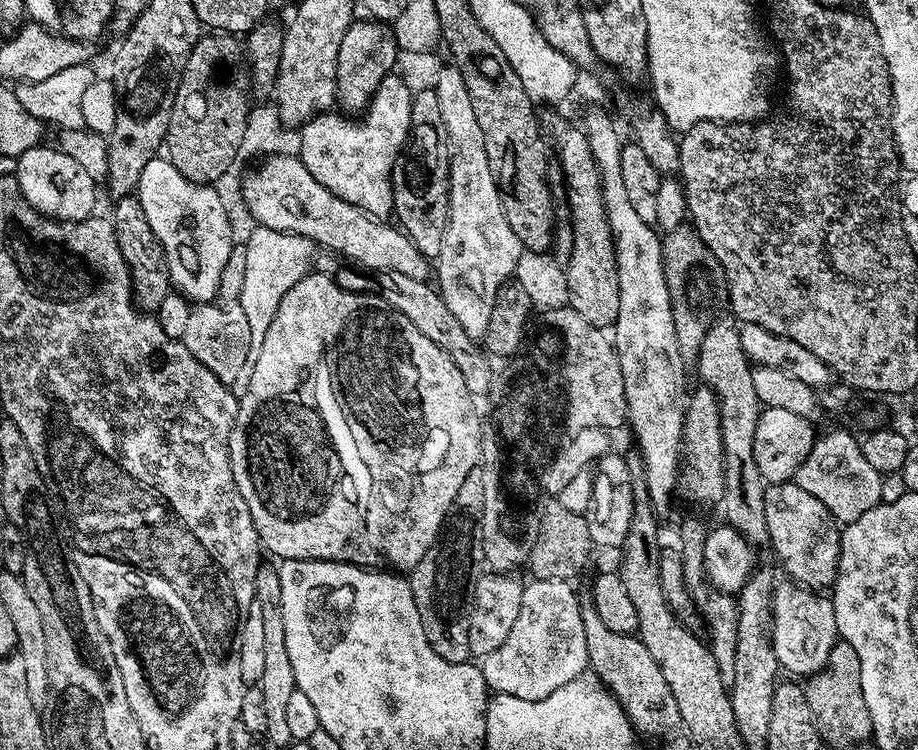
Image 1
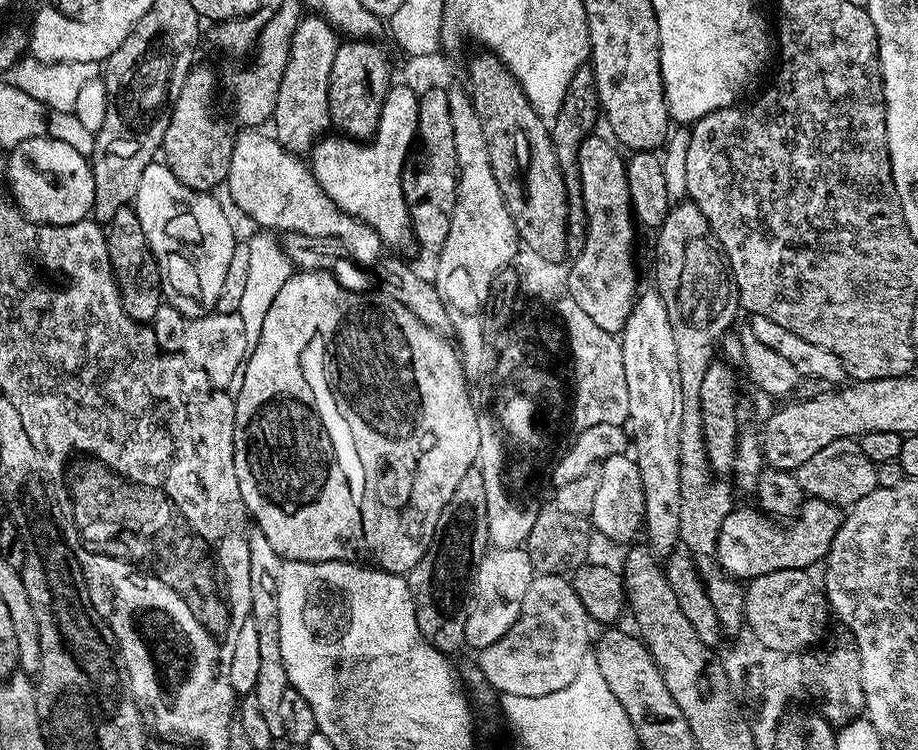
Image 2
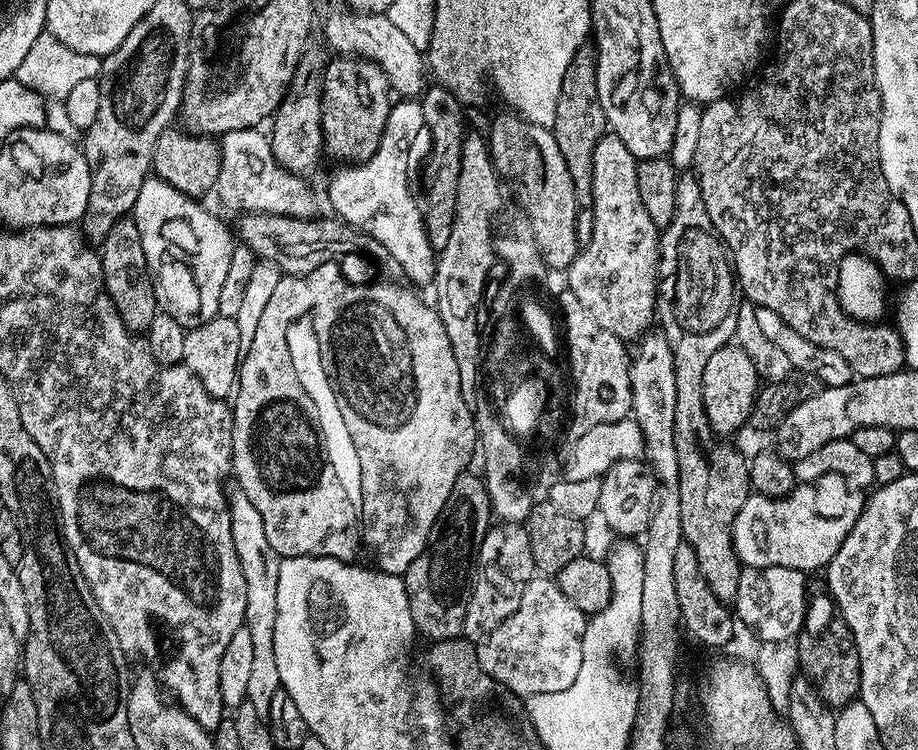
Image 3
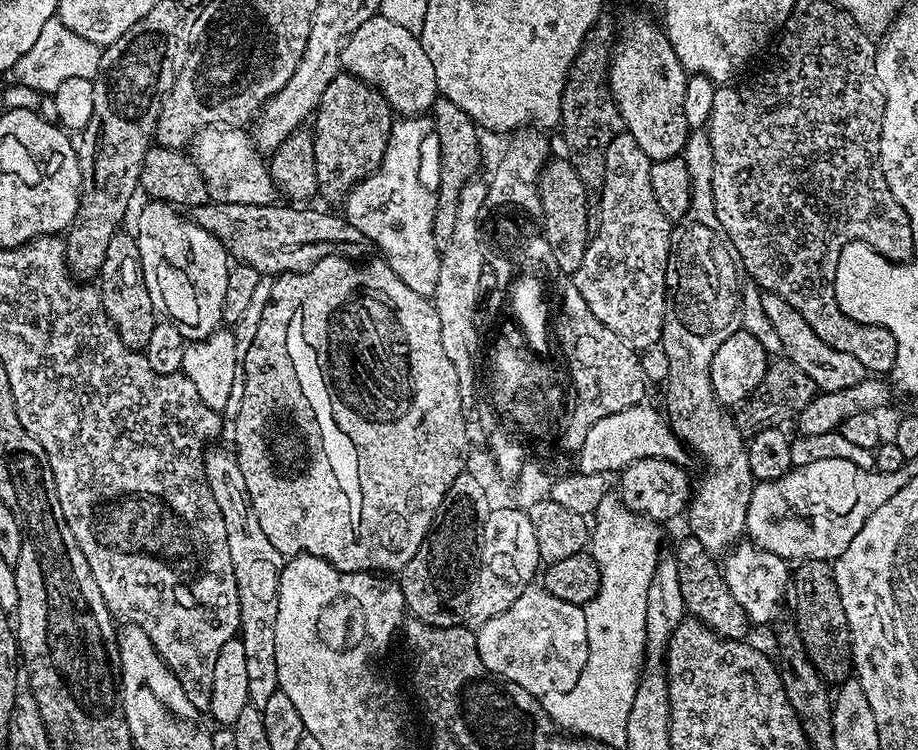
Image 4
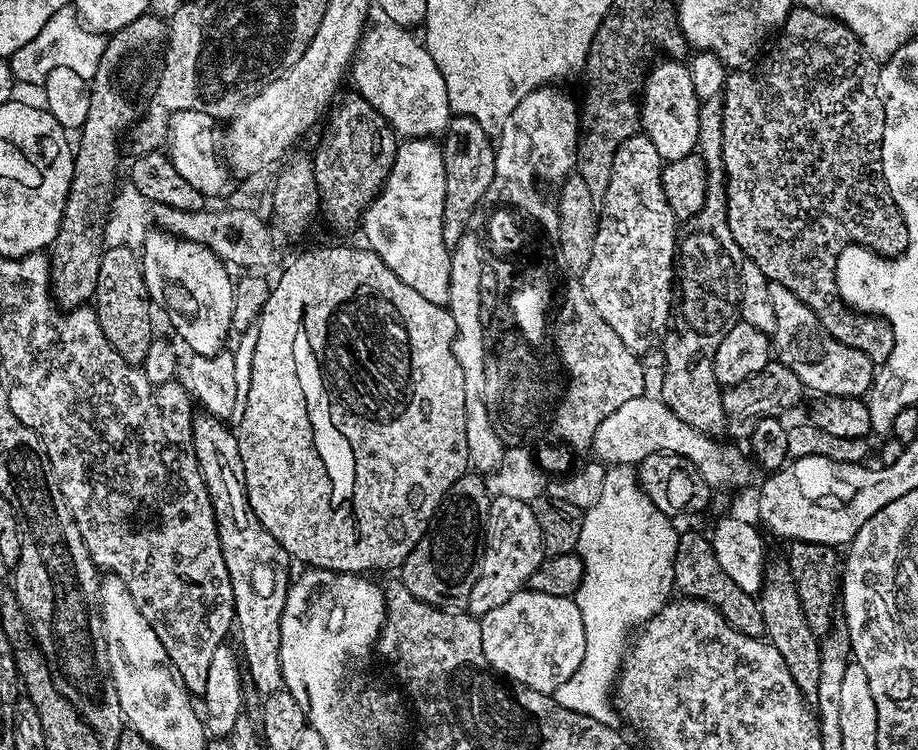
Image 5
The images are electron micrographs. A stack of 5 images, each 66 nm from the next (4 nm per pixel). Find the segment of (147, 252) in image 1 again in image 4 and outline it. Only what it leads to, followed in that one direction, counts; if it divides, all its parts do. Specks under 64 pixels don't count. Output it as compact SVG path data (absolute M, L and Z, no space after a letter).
M121 230L114 234L114 238L110 238L110 246L106 246L106 258L100 267L98 291L100 305L118 338L127 348L143 350L157 324L158 316L150 302L150 292L146 290L136 238L131 231Z

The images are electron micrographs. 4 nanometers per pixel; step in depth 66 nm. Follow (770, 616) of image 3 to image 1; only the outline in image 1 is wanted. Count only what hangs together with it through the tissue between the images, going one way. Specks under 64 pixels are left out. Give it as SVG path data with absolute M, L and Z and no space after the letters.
M792 580L779 581L772 594L770 633L779 667L801 678L824 668L839 639L831 597Z

